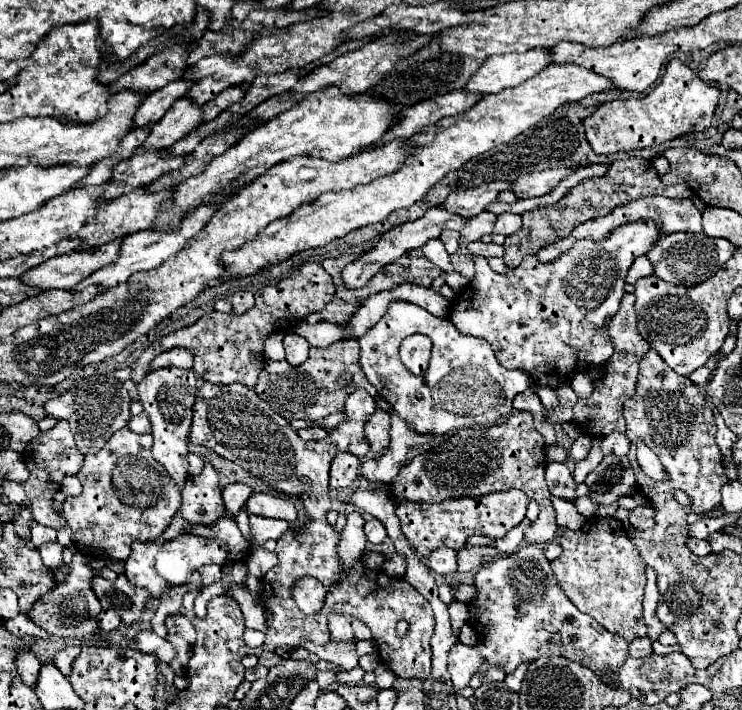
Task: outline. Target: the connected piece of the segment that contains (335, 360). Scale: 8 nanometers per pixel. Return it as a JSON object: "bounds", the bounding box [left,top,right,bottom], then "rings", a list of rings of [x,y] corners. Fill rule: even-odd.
{"bounds":[254,340,374,420],"rings":[[[340,340],[328,348],[312,348],[310,358],[298,366],[298,372],[288,374],[268,374],[266,370],[260,372],[258,384],[254,386],[256,394],[266,400],[274,412],[284,416],[286,420],[322,420],[332,412],[344,411],[348,394],[357,386],[364,386],[368,392],[374,392],[374,386],[366,380],[360,364],[360,346],[356,340]],[[348,372],[352,376],[348,386],[340,386],[338,378]]]}

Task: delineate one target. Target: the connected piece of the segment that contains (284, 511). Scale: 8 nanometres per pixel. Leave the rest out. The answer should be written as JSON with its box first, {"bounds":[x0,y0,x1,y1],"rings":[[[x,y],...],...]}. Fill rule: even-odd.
{"bounds":[246,494,296,522],"rings":[[[252,494],[246,502],[248,514],[264,516],[264,518],[280,518],[286,522],[296,520],[296,508],[292,502],[272,496],[272,494]]]}

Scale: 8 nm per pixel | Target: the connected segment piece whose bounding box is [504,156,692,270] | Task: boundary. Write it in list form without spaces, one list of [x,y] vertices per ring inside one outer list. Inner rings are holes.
[[[634,156],[628,158],[628,160],[616,160],[608,168],[606,176],[596,176],[596,178],[582,180],[582,184],[578,184],[578,188],[574,188],[574,192],[570,192],[570,196],[564,196],[558,204],[548,204],[546,208],[536,208],[536,210],[524,212],[522,214],[524,226],[518,232],[514,232],[512,236],[506,238],[506,244],[512,244],[512,250],[514,250],[514,260],[504,258],[506,268],[508,270],[518,268],[518,264],[526,256],[536,256],[536,252],[538,252],[538,248],[542,248],[542,244],[552,244],[552,240],[570,236],[570,232],[578,224],[584,224],[584,222],[588,222],[592,218],[598,218],[598,216],[606,216],[616,206],[622,206],[622,204],[628,204],[632,200],[646,198],[646,196],[692,198],[692,192],[686,184],[678,184],[678,186],[662,184],[660,174],[656,172],[656,168],[652,166],[650,160],[642,160],[642,158],[634,158]]]

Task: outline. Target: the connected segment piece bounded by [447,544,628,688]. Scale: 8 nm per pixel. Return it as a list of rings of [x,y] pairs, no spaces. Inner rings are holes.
[[[528,544],[512,556],[498,558],[484,564],[476,574],[478,598],[470,604],[470,626],[480,636],[478,646],[454,646],[448,656],[448,671],[452,684],[466,688],[470,676],[478,670],[482,660],[494,666],[502,666],[504,672],[512,672],[522,662],[532,662],[540,656],[566,656],[596,674],[602,668],[616,670],[628,658],[628,642],[604,626],[594,622],[588,614],[582,614],[558,588],[550,562],[536,544]],[[552,632],[562,636],[562,646],[550,644]]]

